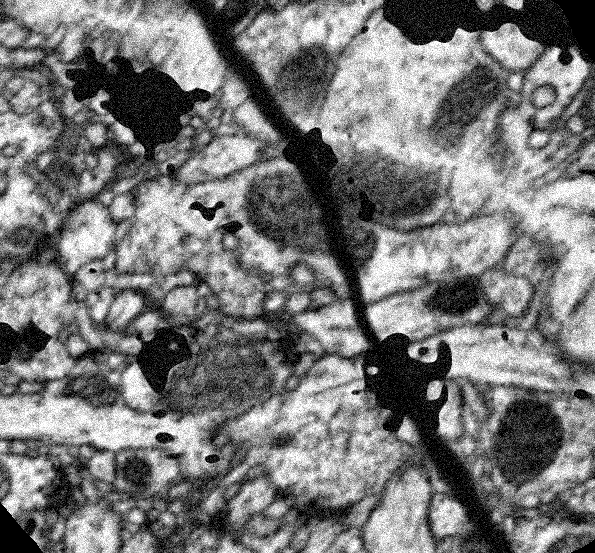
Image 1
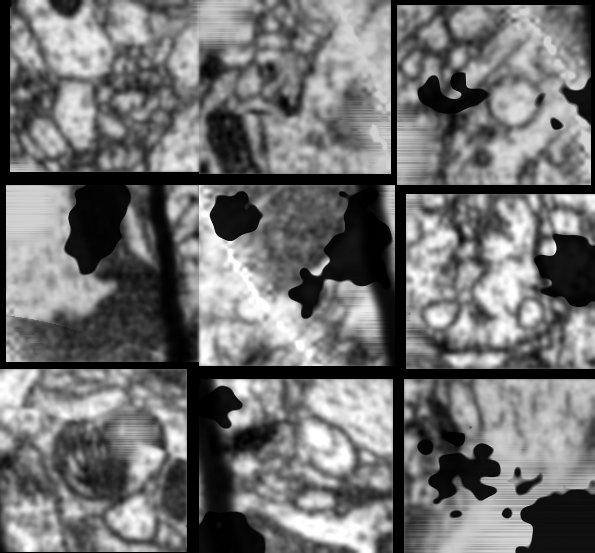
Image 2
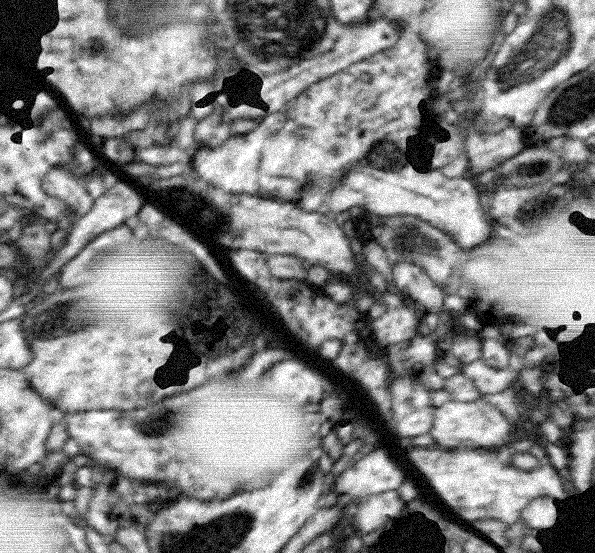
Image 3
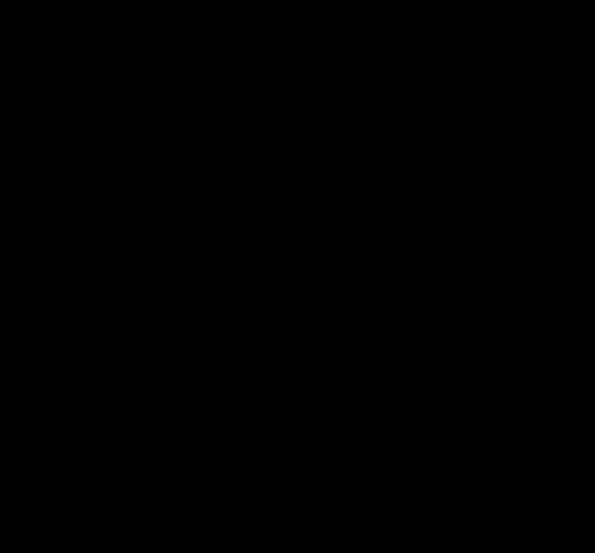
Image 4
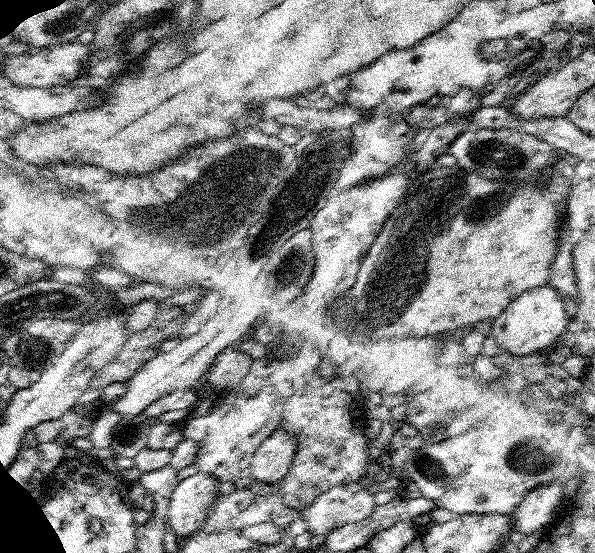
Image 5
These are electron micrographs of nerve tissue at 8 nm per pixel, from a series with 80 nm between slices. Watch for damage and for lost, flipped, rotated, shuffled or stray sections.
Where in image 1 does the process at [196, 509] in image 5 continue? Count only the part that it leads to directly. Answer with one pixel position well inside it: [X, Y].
[89, 228]

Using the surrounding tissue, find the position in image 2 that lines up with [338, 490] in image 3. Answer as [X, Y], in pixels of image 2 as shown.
[67, 94]

